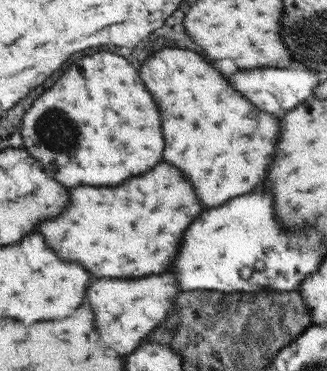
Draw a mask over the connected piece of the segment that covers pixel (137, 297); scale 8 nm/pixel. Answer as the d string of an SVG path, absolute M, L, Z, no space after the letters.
M161 274L161 276L149 276L149 278L139 278L139 280L111 280L111 278L101 278L89 286L89 304L97 312L97 332L101 336L101 342L109 348L119 350L121 354L131 354L147 336L164 324L173 310L175 296L179 294L180 285L175 276L171 274Z

